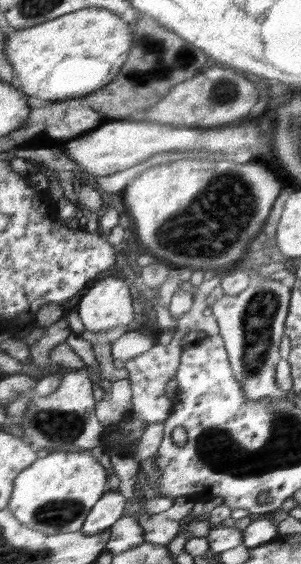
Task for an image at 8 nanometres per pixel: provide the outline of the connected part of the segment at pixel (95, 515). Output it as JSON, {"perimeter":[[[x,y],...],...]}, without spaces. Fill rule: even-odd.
{"perimeter":[[[117,491],[102,495],[101,500],[98,500],[89,516],[86,517],[80,532],[85,536],[94,536],[110,529],[122,517],[127,504],[124,496]]]}

